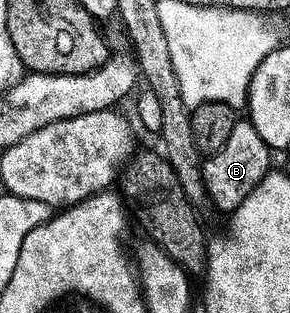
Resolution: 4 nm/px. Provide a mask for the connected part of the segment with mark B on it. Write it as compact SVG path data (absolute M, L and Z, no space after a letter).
M237 121L230 140L222 152L211 155L204 163L204 183L208 189L209 203L220 210L236 211L246 199L255 192L266 175L273 173L272 157L274 151L269 147L252 121Z

